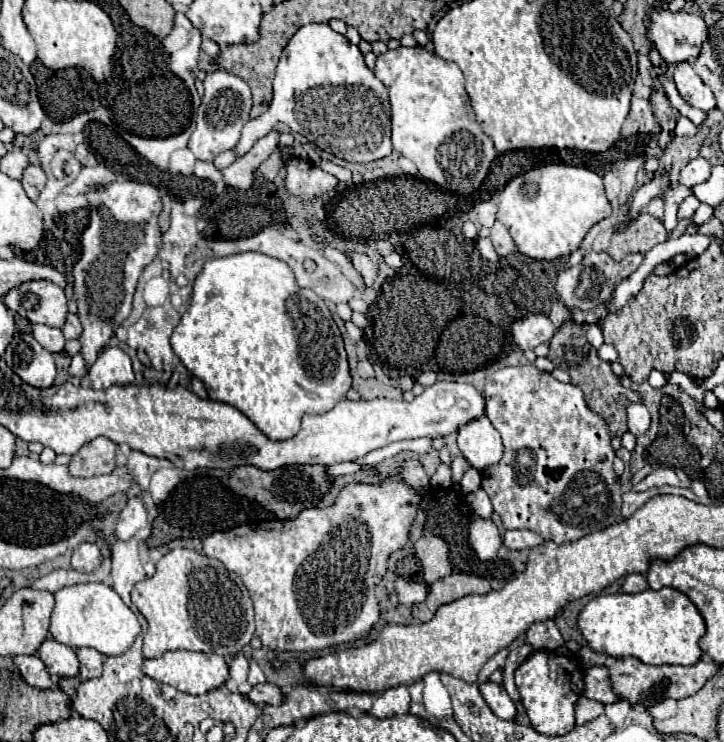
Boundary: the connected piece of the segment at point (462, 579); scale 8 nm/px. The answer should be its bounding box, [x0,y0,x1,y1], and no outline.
[412,574,492,622]

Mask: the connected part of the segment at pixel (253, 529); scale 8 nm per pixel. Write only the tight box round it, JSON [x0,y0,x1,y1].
[204,460,430,652]

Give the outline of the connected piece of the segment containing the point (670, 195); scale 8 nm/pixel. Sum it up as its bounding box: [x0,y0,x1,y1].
[664,182,692,232]

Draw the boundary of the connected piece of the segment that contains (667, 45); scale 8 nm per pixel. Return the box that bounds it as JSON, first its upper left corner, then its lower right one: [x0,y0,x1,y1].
[646,4,708,66]

